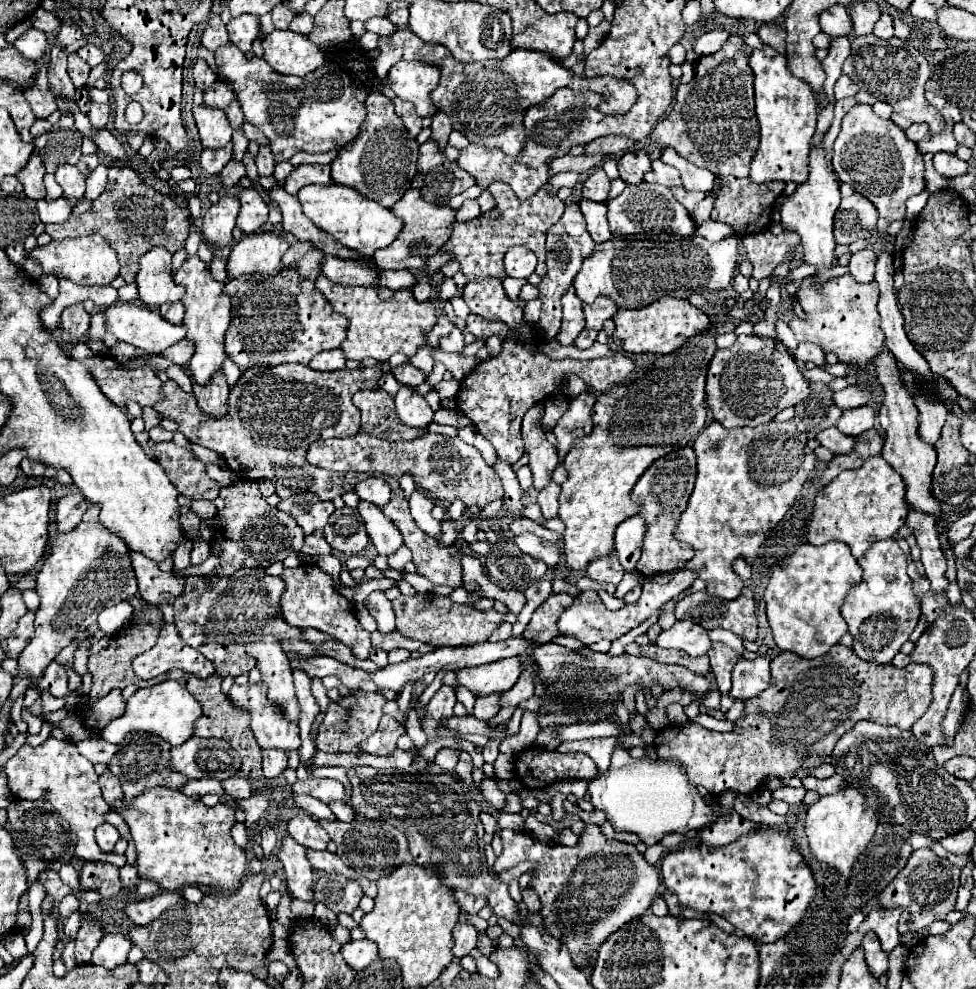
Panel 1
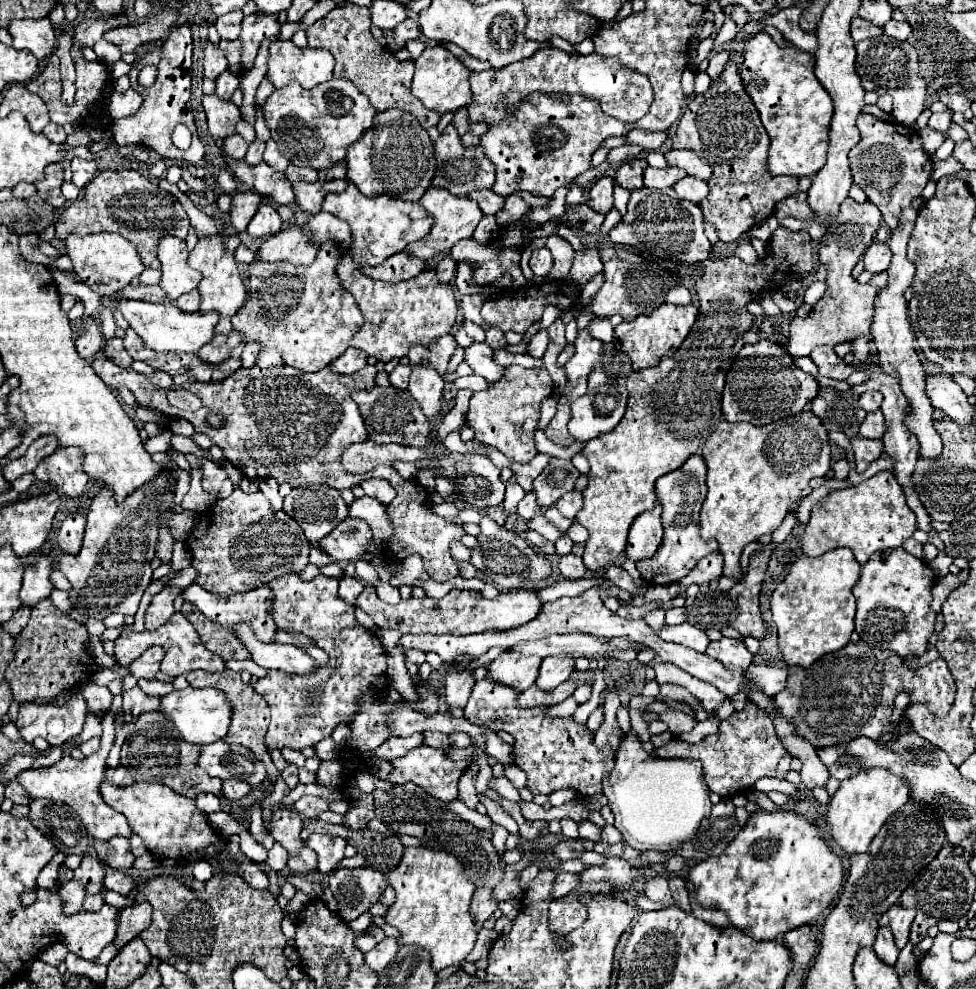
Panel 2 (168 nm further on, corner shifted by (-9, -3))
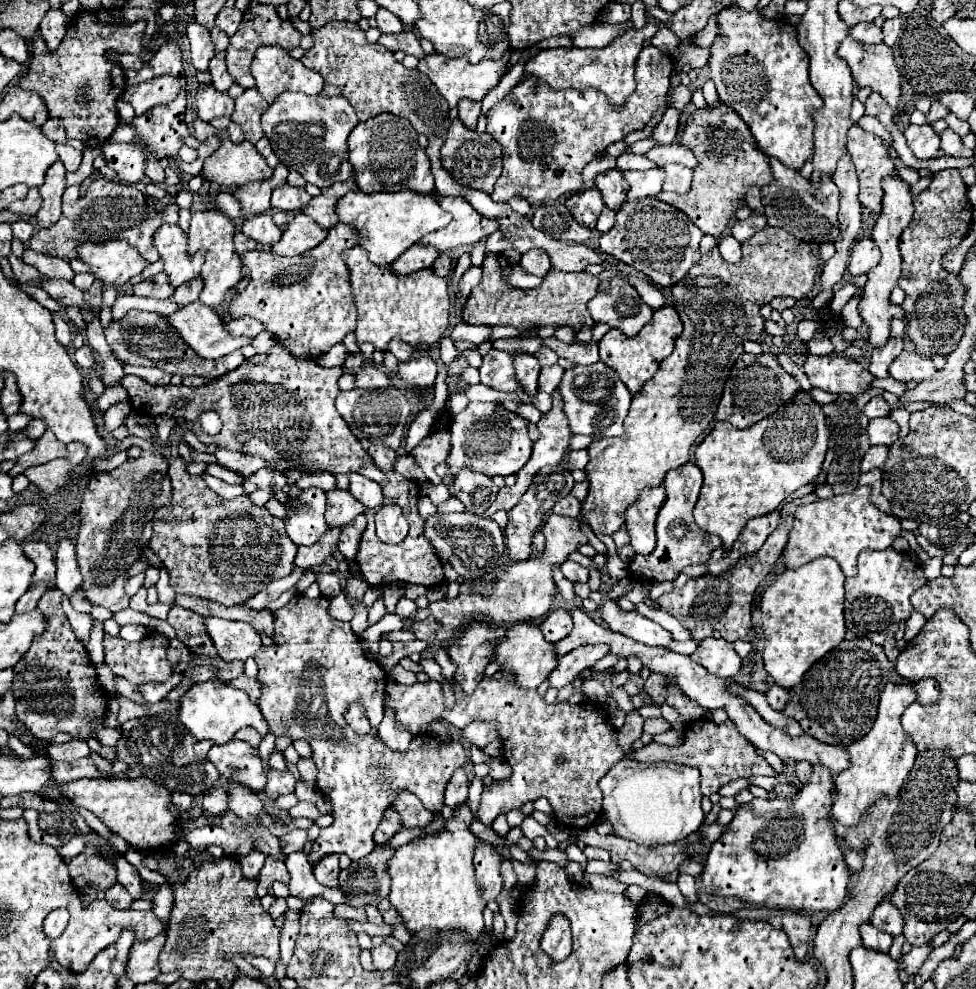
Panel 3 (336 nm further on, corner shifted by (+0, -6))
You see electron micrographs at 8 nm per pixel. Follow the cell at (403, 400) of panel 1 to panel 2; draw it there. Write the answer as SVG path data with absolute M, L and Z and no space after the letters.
M413 367L409 381L411 397L421 405L421 411L427 419L435 419L441 413L443 397L443 379L431 367Z

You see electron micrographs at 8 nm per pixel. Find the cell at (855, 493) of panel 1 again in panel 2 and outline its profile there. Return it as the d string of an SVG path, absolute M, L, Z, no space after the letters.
M879 471L871 479L831 491L825 501L811 509L811 517L803 535L803 553L809 557L823 555L829 549L849 547L859 563L865 563L875 551L901 547L917 529L915 513L907 507L903 487L893 471Z

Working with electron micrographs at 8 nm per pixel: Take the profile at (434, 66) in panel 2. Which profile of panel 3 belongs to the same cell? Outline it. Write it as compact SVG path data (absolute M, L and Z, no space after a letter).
M506 52L500 60L488 60L482 58L478 64L470 64L466 56L460 56L460 58L450 58L450 56L442 56L442 54L432 54L432 56L426 56L424 60L420 60L418 64L418 70L422 74L426 74L432 84L440 90L440 94L448 100L450 108L454 108L462 98L468 98L468 100L482 100L492 88L498 86L500 78L508 72L508 66L510 66L510 56L512 52Z

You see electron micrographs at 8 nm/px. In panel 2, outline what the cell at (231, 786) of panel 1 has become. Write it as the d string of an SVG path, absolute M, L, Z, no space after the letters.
M229 779L229 781L223 783L223 795L227 799L241 799L249 791L251 791L251 785L245 783L245 781L239 781L239 779Z

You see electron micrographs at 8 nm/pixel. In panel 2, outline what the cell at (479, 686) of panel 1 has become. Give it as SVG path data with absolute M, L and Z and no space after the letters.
M501 653L493 663L487 665L487 677L499 685L525 691L535 683L539 665L541 665L541 657Z

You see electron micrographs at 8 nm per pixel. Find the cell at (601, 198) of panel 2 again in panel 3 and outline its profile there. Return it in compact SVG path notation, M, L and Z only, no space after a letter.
M592 188L592 190L580 190L580 192L572 194L572 196L568 196L564 204L566 204L570 214L578 222L582 222L582 214L584 212L592 212L594 216L598 216L602 212L602 208L604 208L604 204L600 200L600 192L596 192L596 188Z

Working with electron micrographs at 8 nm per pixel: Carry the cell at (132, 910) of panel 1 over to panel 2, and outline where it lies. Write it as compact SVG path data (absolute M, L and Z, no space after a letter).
M147 901L125 907L121 913L115 945L121 949L125 943L135 939L143 929L147 929L151 925L151 913L153 913L153 909L151 909L151 903L147 903Z

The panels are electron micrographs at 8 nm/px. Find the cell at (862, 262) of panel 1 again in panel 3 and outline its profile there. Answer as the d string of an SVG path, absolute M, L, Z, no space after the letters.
M871 237L862 238L852 248L852 260L848 264L848 272L852 276L870 272L880 260L880 251Z

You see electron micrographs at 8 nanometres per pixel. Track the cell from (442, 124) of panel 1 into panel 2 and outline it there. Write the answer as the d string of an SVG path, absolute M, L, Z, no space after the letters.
M461 107L459 111L455 111L455 117L451 121L451 125L457 129L457 133L463 137L469 129L469 123L467 123L467 113L465 113L465 107Z

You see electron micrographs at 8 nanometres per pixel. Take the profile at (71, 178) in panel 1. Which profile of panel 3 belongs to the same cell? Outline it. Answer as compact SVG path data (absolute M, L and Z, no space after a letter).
M60 144L60 146L56 146L56 152L58 152L58 156L60 156L60 160L62 160L62 164L66 166L68 172L78 170L80 160L82 160L82 152L80 150L76 150L76 148L68 146L68 144Z

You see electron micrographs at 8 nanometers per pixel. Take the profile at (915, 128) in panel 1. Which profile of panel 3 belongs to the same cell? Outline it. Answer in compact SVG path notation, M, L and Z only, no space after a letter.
M934 100L932 102L932 108L930 108L930 112L926 114L926 118L928 118L928 124L932 124L932 122L936 122L936 120L940 120L940 118L944 118L946 114L948 114L950 110L940 102L940 100Z

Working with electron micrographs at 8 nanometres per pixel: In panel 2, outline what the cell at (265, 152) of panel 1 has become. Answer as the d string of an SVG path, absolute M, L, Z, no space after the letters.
M267 141L267 149L265 149L265 157L263 157L263 161L269 165L269 167L273 167L275 171L285 171L287 169L287 165L289 165L289 161L281 155L281 151L277 149L277 143L275 141Z

